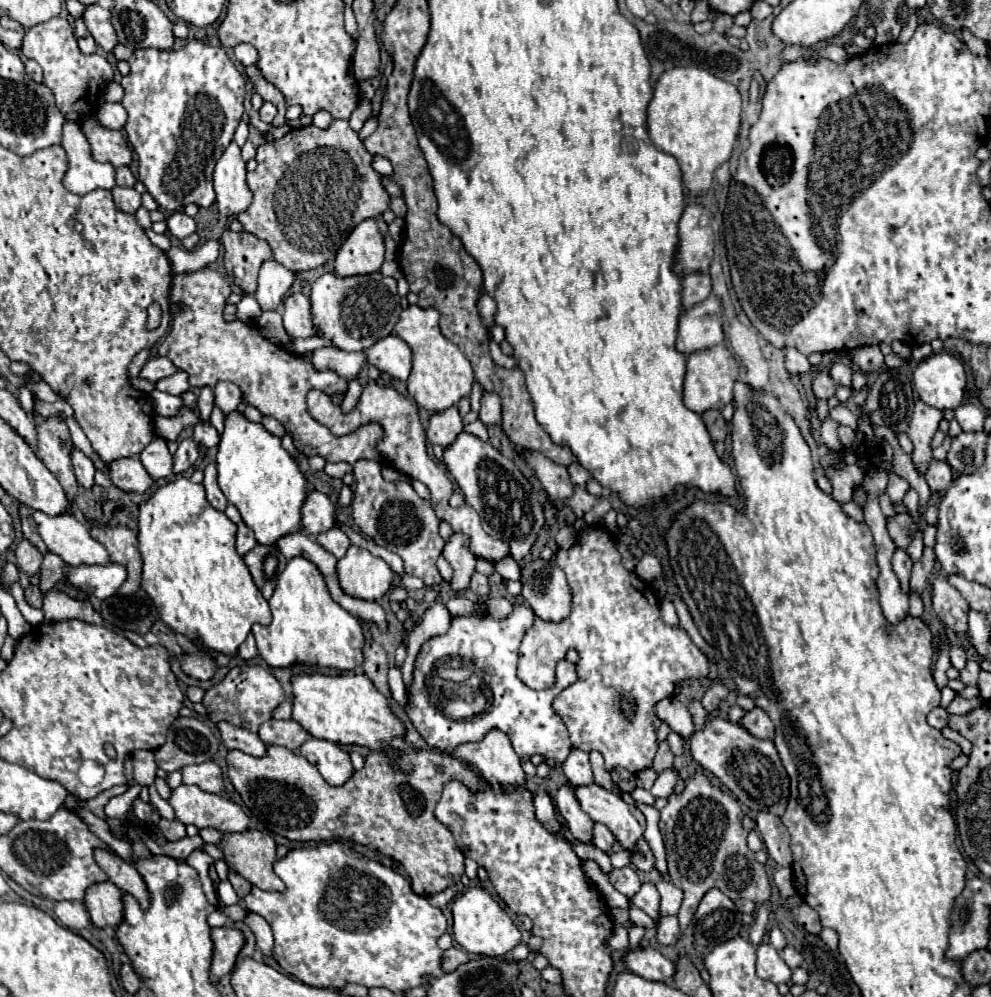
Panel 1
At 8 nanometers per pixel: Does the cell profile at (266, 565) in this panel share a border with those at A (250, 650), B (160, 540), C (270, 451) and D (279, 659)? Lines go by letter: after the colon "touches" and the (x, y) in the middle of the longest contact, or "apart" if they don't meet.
A: apart
B: touches (253, 579)
C: touches (267, 545)
D: touches (276, 580)

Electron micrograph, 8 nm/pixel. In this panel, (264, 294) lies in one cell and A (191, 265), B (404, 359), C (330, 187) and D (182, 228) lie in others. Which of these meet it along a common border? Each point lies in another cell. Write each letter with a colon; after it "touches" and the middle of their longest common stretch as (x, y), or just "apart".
A: apart
B: apart
C: touches (284, 266)
D: apart

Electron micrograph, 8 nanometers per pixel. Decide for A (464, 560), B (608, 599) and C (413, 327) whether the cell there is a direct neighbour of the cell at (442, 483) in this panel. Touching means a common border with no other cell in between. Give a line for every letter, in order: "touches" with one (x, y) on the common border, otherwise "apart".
A: touches (469, 542)
B: apart
C: touches (414, 402)

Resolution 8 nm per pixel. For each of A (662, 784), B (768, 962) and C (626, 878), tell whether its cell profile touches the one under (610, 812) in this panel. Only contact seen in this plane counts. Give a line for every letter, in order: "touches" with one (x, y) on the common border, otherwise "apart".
A: apart
B: apart
C: touches (635, 869)

